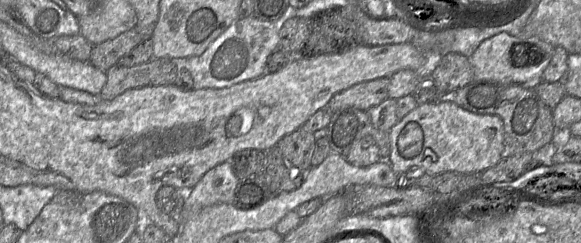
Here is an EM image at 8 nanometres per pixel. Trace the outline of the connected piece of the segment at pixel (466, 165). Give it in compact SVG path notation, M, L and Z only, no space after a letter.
M433 101L418 105L389 131L391 151L388 163L396 174L408 171L438 175L446 171L462 174L484 171L502 159L504 147L504 124L498 115L477 114L451 101Z

